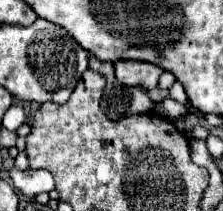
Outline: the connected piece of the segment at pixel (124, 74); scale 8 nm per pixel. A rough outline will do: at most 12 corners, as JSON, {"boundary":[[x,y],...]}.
{"boundary":[[118,60],[118,82],[152,90],[160,66],[140,60]]}

